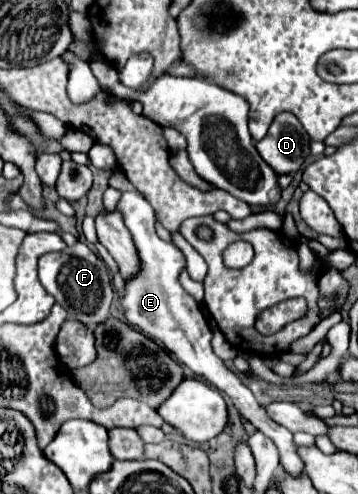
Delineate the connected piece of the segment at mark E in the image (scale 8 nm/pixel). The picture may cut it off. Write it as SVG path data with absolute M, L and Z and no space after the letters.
M124 191L118 201L118 211L122 213L124 225L132 233L134 243L138 245L138 255L142 257L142 273L138 273L138 277L134 277L134 279L130 279L130 283L126 283L126 297L122 299L122 307L124 307L128 323L132 327L140 329L142 333L146 333L148 337L162 341L164 347L168 351L172 351L182 365L186 365L196 375L204 377L216 389L226 393L232 399L234 407L240 411L240 415L246 417L258 431L262 431L276 443L276 447L280 451L280 465L284 467L284 471L290 475L300 475L304 471L304 463L296 453L292 433L288 429L284 429L282 425L270 421L270 417L266 417L264 407L258 405L258 401L254 399L252 391L246 385L242 385L238 375L232 373L214 355L212 345L210 345L212 331L210 331L198 303L194 301L194 297L190 297L178 281L178 275L184 269L186 259L176 245L166 243L158 237L156 227L154 227L156 217L154 217L154 209L150 207L150 203L136 191Z

